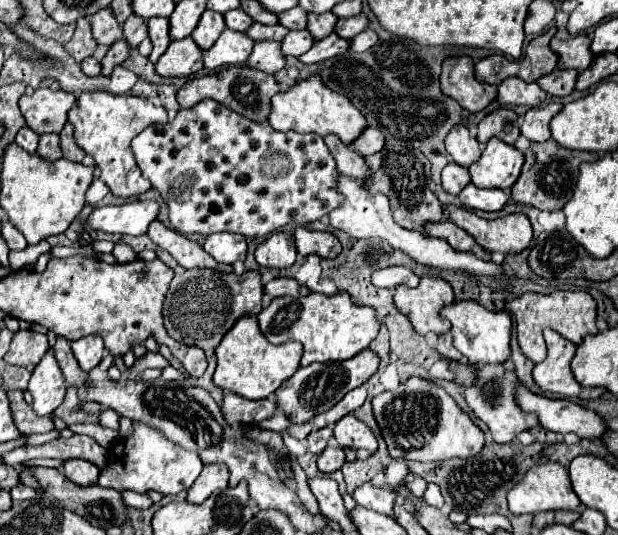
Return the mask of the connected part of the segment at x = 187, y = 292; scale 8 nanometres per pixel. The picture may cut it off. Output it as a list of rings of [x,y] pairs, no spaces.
[[[158,248],[156,254],[158,254],[158,258],[166,266],[170,266],[174,270],[170,292],[166,296],[166,302],[164,302],[164,326],[168,328],[168,332],[170,332],[172,338],[178,338],[178,340],[184,340],[184,344],[194,344],[194,346],[202,348],[206,352],[206,358],[208,358],[208,368],[206,368],[206,372],[204,372],[202,378],[190,378],[188,372],[182,368],[182,364],[178,364],[178,360],[170,354],[170,350],[166,346],[160,346],[160,354],[176,370],[180,370],[192,386],[204,388],[206,392],[210,392],[210,396],[214,396],[214,400],[218,404],[222,404],[224,390],[212,384],[212,374],[214,374],[214,368],[216,368],[214,348],[220,344],[222,336],[232,328],[232,324],[240,316],[244,316],[244,314],[258,314],[262,310],[262,282],[260,282],[260,272],[248,270],[242,276],[238,276],[234,272],[222,274],[222,272],[206,270],[206,268],[204,270],[198,270],[198,268],[186,270],[166,250]]]

